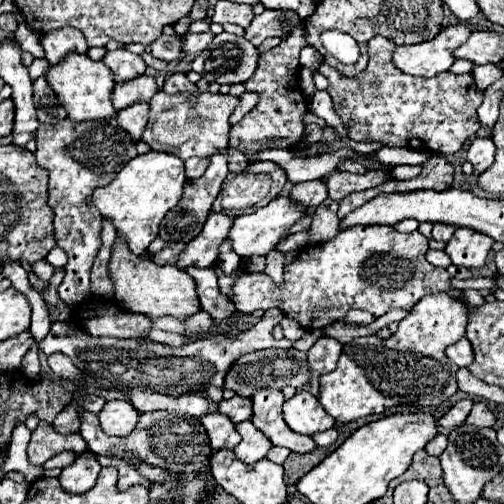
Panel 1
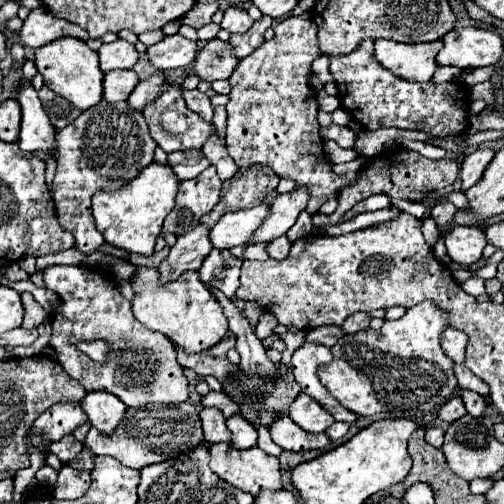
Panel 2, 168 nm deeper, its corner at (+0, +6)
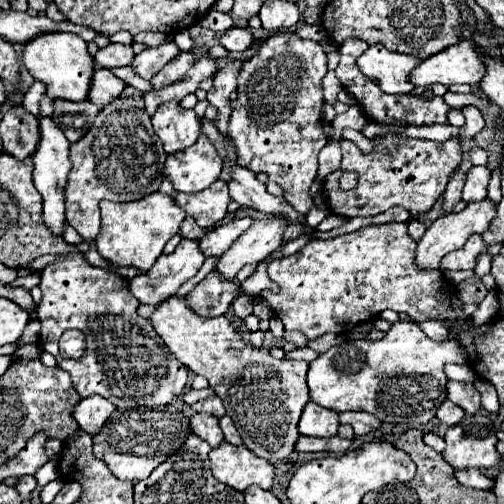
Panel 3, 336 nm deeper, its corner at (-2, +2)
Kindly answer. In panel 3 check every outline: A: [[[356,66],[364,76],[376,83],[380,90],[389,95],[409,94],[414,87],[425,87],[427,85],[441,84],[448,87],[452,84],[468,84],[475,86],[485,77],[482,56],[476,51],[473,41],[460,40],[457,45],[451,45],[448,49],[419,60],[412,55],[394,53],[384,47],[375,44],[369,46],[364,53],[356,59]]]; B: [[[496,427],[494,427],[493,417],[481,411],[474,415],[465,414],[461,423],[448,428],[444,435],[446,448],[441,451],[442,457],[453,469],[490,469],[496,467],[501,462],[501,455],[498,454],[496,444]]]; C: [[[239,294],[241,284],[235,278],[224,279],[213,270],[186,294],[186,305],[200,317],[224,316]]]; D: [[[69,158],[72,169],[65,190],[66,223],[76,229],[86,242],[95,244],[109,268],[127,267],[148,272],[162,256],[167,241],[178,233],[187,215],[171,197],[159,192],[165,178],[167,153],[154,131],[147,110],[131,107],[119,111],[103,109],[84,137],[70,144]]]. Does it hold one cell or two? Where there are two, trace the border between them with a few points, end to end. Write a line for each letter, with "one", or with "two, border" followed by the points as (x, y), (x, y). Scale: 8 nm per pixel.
A: two, border (421, 60), (408, 76), (408, 79), (415, 86)
B: one
C: one
D: two, border (158, 192), (130, 201), (104, 199), (98, 205), (100, 224), (93, 242)

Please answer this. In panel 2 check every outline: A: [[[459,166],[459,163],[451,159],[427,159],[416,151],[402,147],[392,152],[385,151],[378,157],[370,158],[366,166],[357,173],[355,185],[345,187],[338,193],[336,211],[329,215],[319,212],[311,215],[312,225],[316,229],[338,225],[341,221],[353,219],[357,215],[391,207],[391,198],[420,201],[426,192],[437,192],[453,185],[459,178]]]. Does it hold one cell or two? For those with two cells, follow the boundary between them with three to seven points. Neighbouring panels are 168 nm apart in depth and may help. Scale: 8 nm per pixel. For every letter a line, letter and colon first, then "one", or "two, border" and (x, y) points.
A: two, border (390, 198), (383, 192), (372, 194), (350, 208), (343, 215), (343, 219)

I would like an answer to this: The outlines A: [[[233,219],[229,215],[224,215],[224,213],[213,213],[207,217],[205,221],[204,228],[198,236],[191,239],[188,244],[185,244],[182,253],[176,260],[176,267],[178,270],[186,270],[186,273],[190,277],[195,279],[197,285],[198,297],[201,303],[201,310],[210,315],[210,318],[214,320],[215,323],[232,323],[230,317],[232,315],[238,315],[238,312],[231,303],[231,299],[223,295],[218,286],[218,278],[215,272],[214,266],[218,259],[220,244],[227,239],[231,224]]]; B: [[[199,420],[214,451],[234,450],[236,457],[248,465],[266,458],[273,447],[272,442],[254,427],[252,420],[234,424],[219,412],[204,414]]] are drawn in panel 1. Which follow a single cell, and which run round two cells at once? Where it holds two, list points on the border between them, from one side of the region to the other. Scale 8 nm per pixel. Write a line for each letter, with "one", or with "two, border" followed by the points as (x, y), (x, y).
A: two, border (213, 267), (201, 268), (190, 265), (185, 269)
B: two, border (236, 424), (235, 430), (240, 439), (233, 447), (234, 449)

